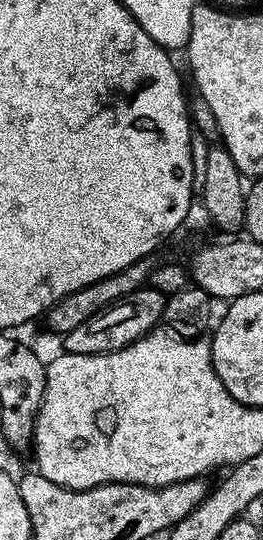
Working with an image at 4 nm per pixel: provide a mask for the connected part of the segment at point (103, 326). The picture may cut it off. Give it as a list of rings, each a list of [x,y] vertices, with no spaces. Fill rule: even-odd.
[[[143,288],[121,302],[115,302],[102,313],[84,320],[72,332],[61,335],[61,349],[67,354],[111,354],[131,346],[163,321],[167,295],[153,288]]]

